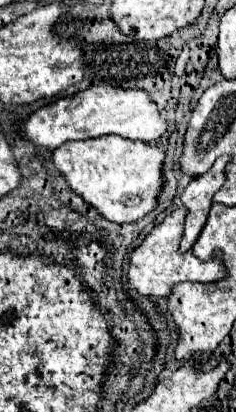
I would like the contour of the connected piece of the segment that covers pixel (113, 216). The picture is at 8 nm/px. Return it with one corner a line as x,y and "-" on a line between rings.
114,134
66,142
52,152
52,164
64,176
66,184
98,214
112,222
136,222
154,210
162,184
162,162
162,148

